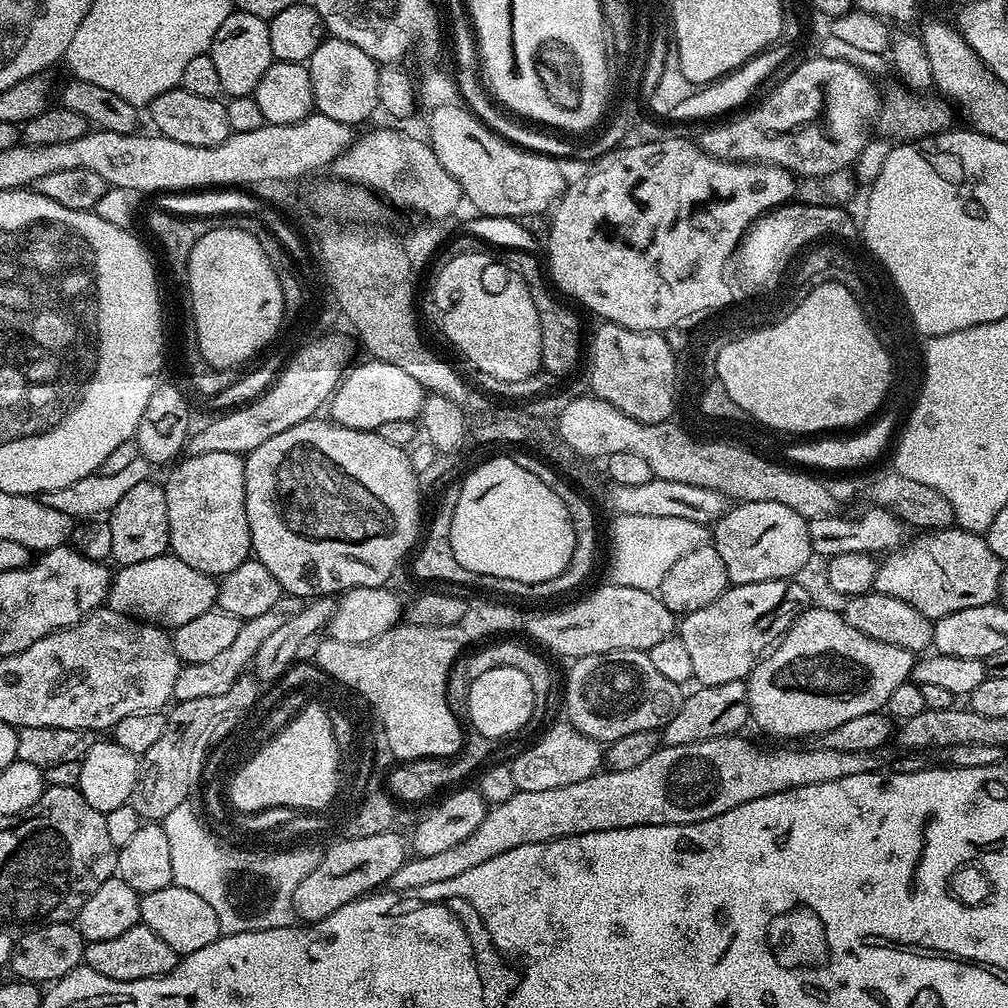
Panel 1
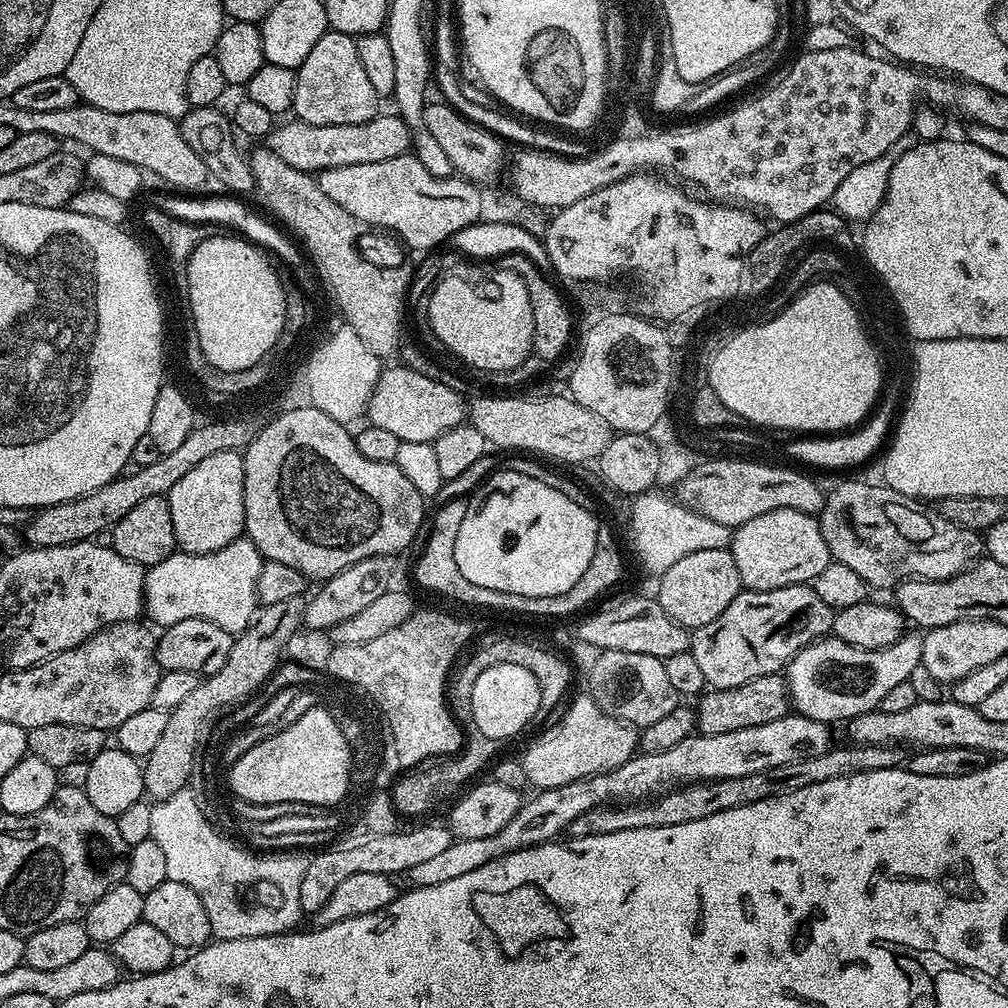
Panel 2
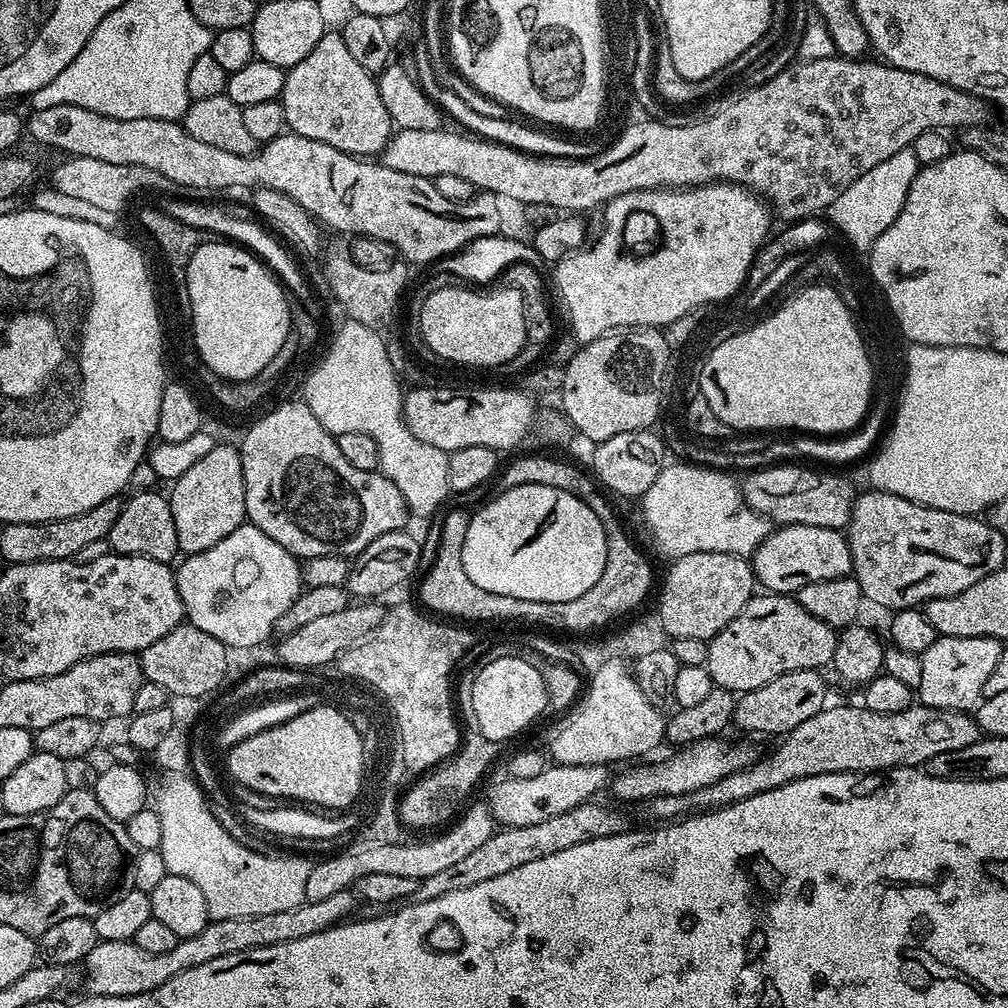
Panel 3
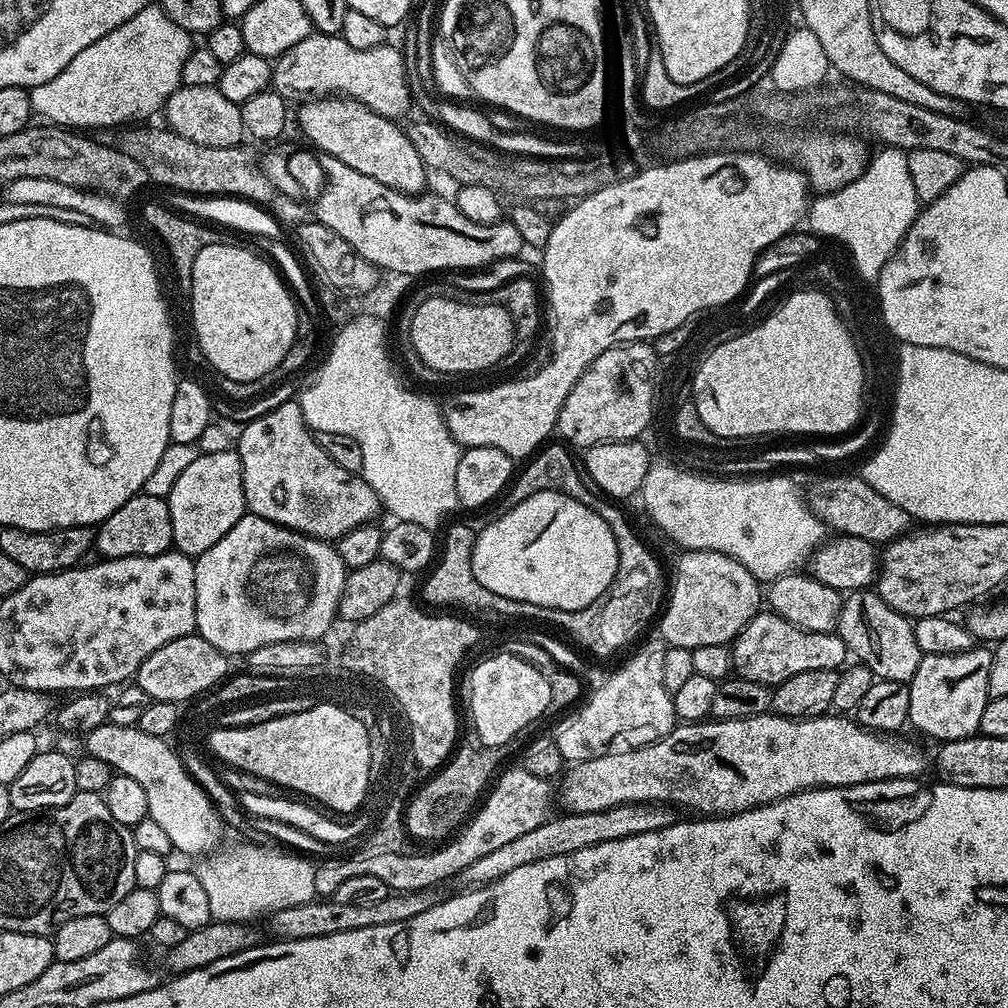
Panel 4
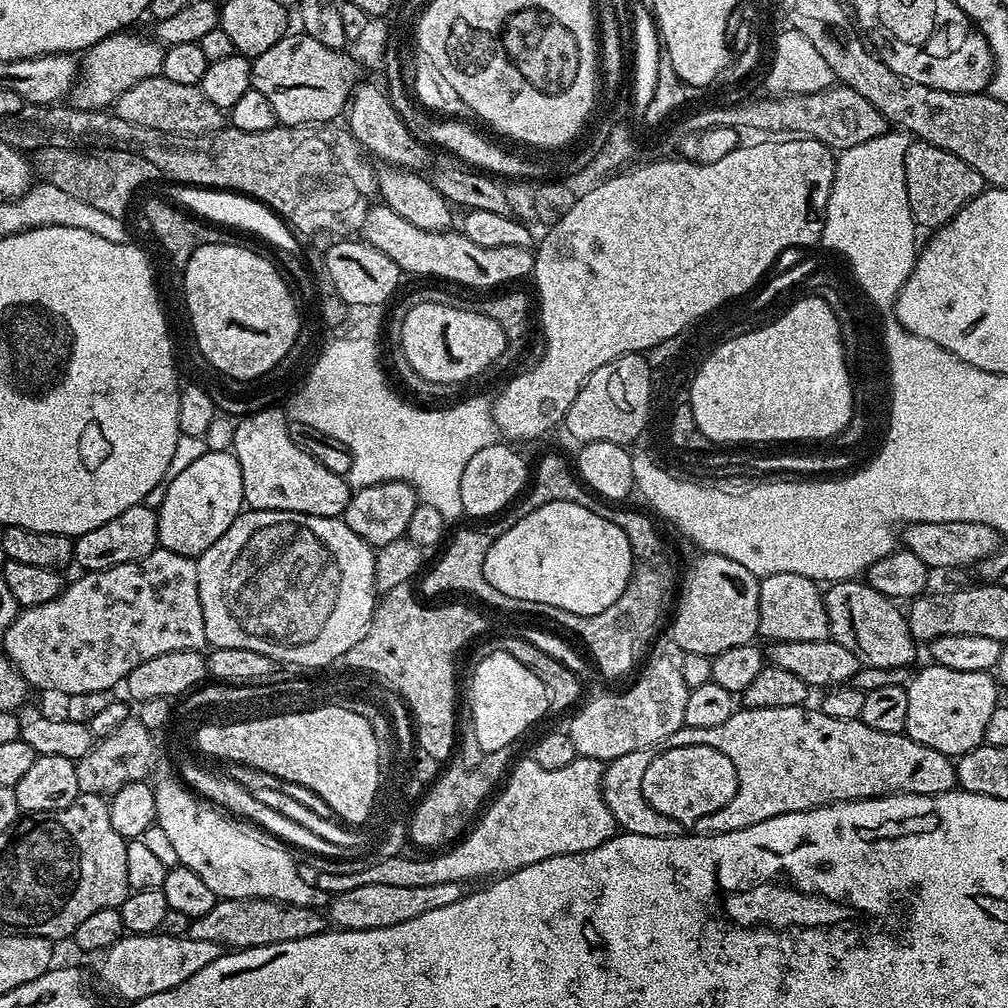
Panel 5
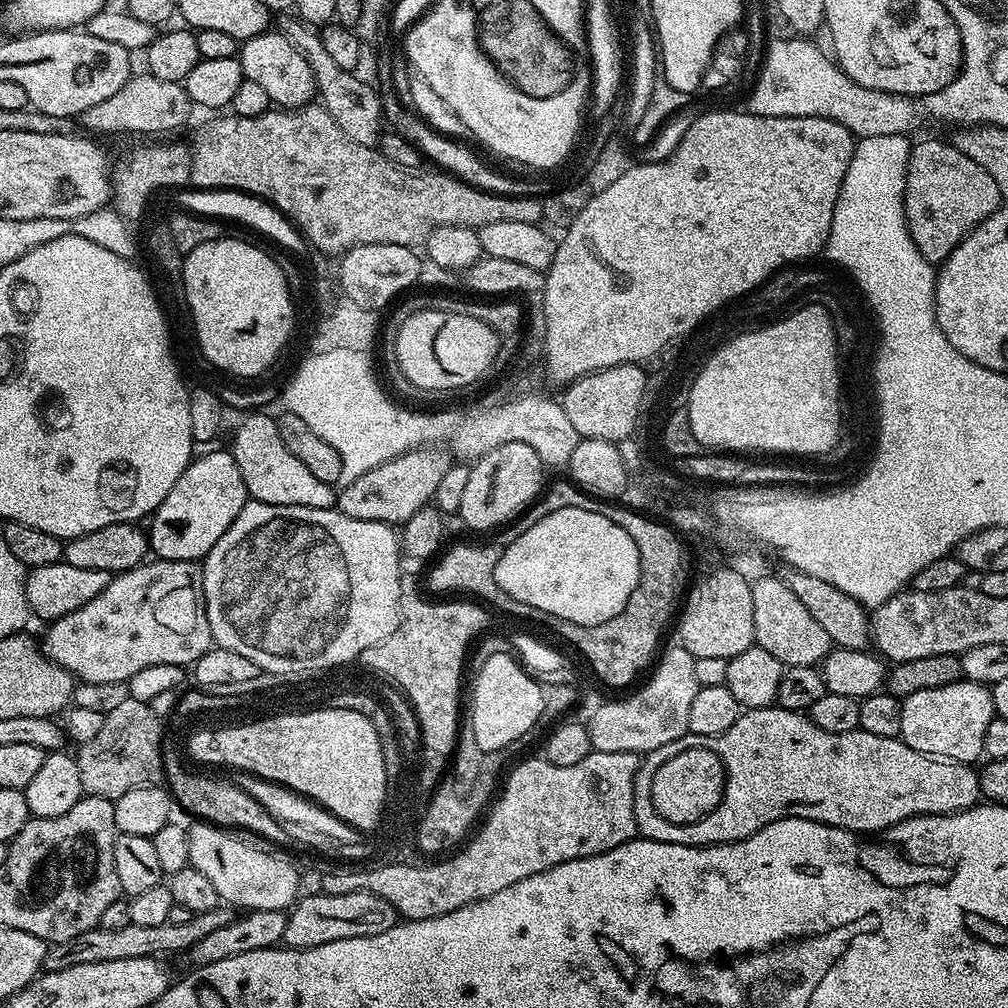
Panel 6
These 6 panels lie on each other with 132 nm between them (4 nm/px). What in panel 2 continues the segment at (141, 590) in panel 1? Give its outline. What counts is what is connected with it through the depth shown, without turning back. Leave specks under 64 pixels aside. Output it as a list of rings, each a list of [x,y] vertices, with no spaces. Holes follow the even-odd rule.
[[[247,538],[201,556],[177,550],[144,573],[147,619],[153,625],[167,626],[186,618],[206,618],[227,632],[245,632],[258,612],[258,589],[264,561],[254,542]]]

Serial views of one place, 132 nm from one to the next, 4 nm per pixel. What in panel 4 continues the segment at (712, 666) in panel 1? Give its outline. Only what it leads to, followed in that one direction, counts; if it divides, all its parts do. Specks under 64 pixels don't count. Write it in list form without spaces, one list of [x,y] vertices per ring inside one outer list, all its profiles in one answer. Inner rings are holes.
[[[771,610],[757,612],[730,647],[735,675],[769,686],[781,684],[794,674],[802,674],[802,670],[840,670],[850,660],[848,646],[836,632],[803,632]]]

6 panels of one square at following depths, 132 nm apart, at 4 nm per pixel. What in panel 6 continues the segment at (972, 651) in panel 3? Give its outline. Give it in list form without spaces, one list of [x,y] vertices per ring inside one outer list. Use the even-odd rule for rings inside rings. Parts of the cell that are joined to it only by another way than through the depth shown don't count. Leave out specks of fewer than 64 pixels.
[[[961,678],[950,686],[918,690],[918,694],[903,697],[899,739],[927,756],[975,765],[976,759],[984,756],[982,741],[986,738],[986,726],[990,726],[993,715],[991,691],[985,685]]]

